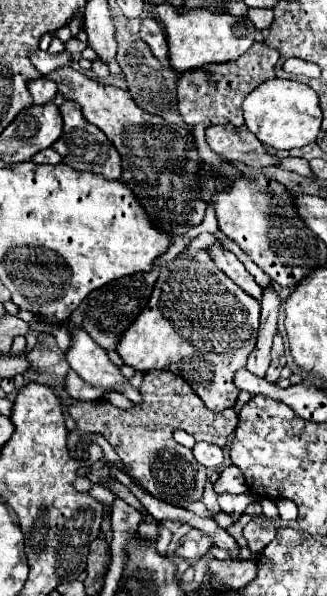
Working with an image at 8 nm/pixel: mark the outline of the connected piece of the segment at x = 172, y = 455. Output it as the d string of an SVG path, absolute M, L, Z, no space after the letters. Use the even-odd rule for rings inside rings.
M169 370L145 372L139 392L143 396L143 402L133 404L129 410L117 408L109 400L99 398L93 402L71 404L69 414L77 422L77 430L81 434L87 432L103 434L113 446L113 450L119 454L125 468L145 486L147 492L151 492L151 496L173 506L185 506L197 502L207 482L207 468L195 464L193 454L181 448L173 440L173 430L181 428L179 422L183 422L183 430L191 434L196 442L205 441L224 448L227 444L227 436L235 432L237 426L235 410L227 408L223 412L209 412L203 400L193 392L193 388L181 376ZM189 410L199 410L199 412L189 412Z

